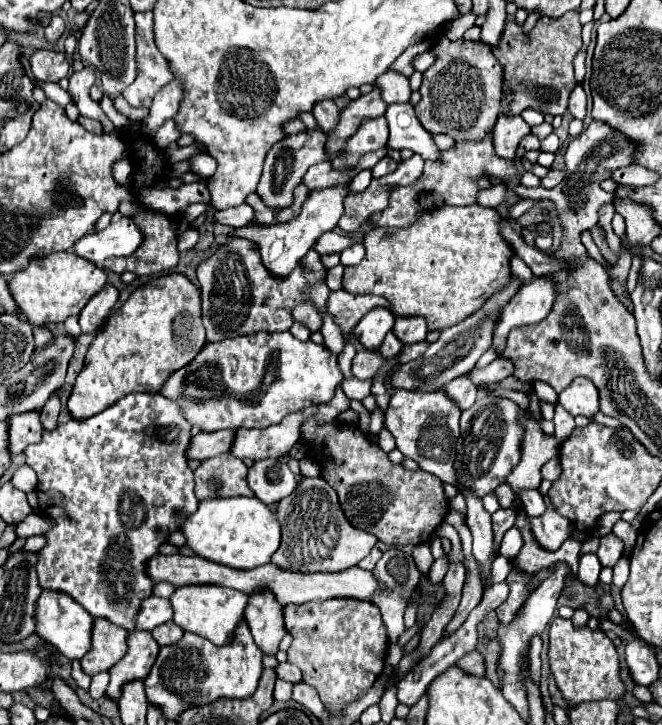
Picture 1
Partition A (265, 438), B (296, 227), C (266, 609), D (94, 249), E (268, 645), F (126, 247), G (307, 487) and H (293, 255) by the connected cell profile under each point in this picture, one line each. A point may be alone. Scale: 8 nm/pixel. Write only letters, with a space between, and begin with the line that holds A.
A
B H
C E
D F
G

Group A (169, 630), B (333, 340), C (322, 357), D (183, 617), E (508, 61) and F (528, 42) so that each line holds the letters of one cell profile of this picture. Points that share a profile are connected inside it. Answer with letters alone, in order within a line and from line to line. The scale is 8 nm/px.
A
B
C
D
E F

